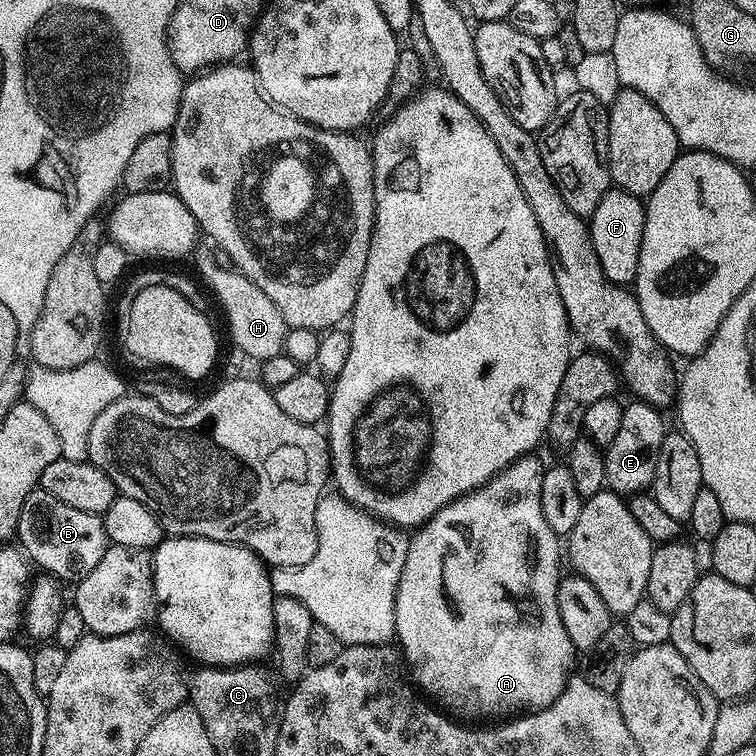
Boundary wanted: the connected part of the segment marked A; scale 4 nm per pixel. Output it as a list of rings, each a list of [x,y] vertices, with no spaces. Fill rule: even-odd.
[[[536,454],[521,456],[511,467],[504,468],[499,475],[492,477],[481,488],[476,488],[475,491],[461,497],[453,504],[448,504],[442,511],[432,516],[427,523],[420,526],[408,542],[406,562],[402,568],[402,578],[398,582],[396,591],[395,639],[398,641],[410,676],[410,671],[412,671],[411,679],[414,681],[415,687],[421,693],[431,697],[441,709],[447,710],[453,717],[463,718],[468,722],[484,722],[487,721],[484,720],[487,716],[508,718],[513,714],[538,712],[541,708],[550,706],[554,702],[554,698],[558,698],[565,681],[573,671],[574,649],[570,642],[570,634],[566,634],[566,626],[562,626],[562,618],[558,614],[558,598],[556,597],[562,579],[562,571],[560,572],[562,540],[554,530],[550,530],[550,526],[542,514],[542,478],[545,465],[540,464],[538,457],[539,455]]]

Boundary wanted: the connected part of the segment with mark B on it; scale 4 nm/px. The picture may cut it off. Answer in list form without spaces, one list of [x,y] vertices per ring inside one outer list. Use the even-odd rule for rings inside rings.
[[[36,487],[22,502],[22,514],[18,514],[14,536],[20,539],[18,544],[25,557],[35,567],[37,564],[41,573],[60,582],[79,582],[102,562],[102,554],[110,547],[107,531],[109,529],[97,513],[74,510],[74,506],[66,506],[66,502],[58,502],[58,498]]]

